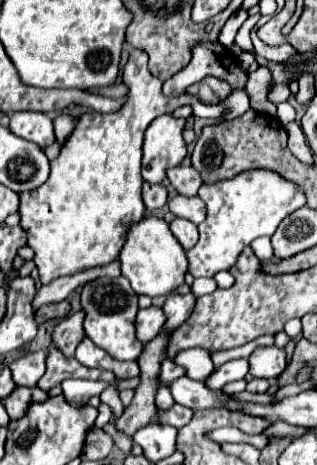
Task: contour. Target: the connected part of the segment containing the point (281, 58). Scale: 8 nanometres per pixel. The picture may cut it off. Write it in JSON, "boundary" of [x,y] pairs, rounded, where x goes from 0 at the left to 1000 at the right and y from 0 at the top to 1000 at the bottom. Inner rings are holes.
{"boundary":[[[801,84],[795,92],[801,92],[801,105],[820,123],[833,123],[845,131],[864,131],[864,135],[896,135],[909,127],[927,127],[927,118],[940,118],[934,105],[921,105],[915,92],[890,92],[883,101],[845,101],[820,84]]]}

